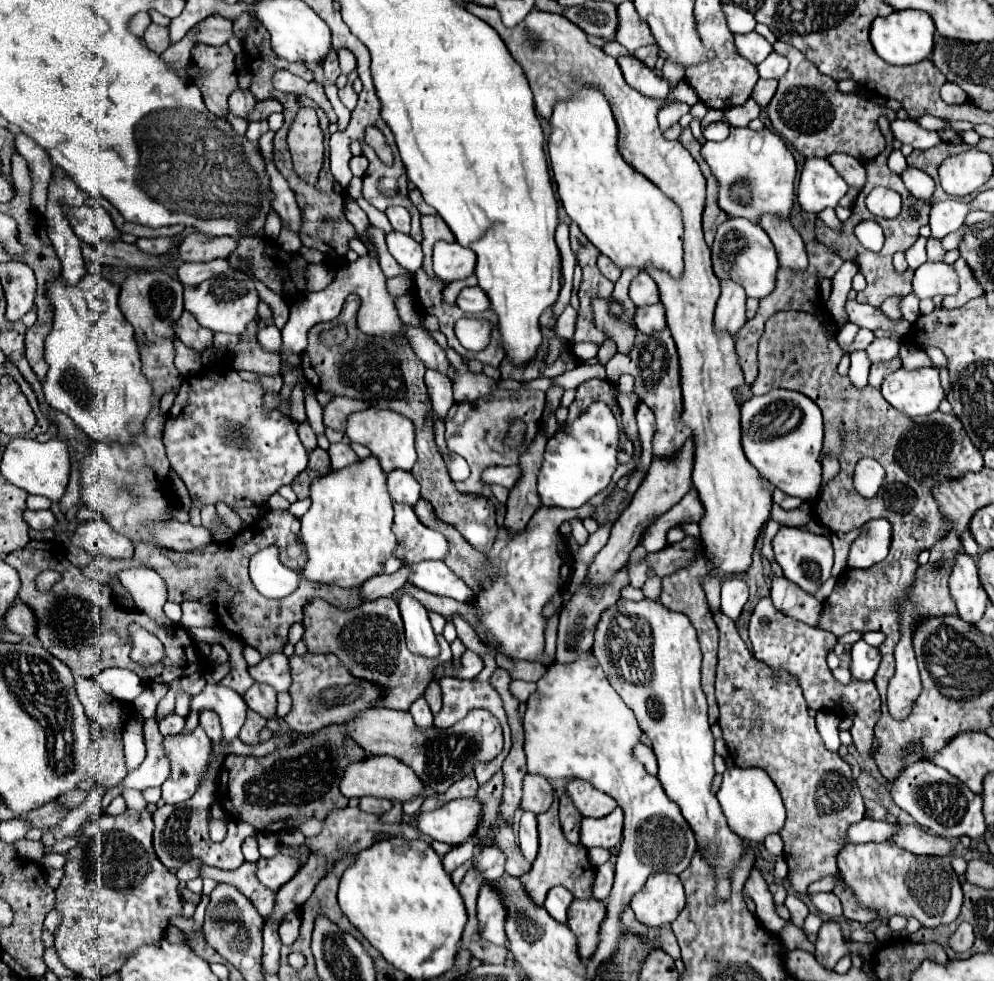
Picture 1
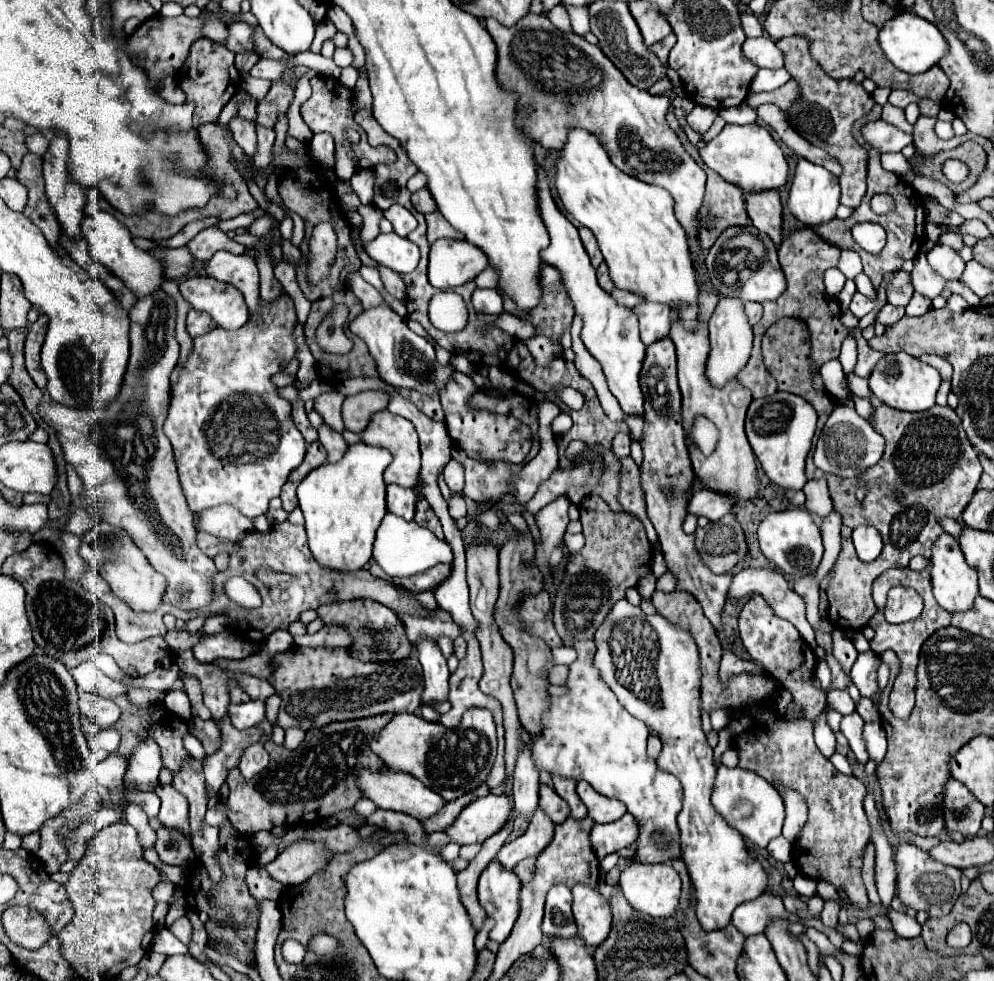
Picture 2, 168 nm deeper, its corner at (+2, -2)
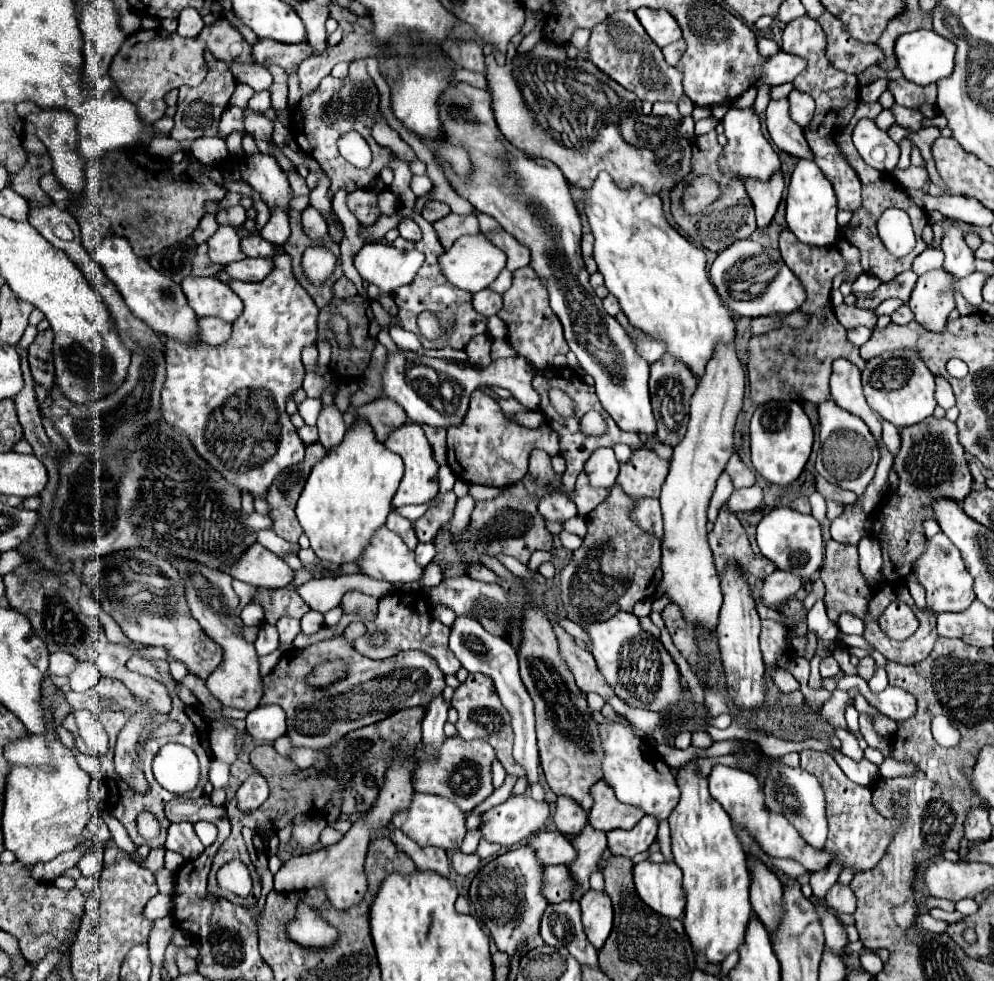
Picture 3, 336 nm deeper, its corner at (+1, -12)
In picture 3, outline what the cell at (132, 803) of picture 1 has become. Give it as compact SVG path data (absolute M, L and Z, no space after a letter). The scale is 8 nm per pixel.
M161 868L159 872L155 872L155 880L157 880L157 888L161 894L171 894L173 892L173 872L167 868Z

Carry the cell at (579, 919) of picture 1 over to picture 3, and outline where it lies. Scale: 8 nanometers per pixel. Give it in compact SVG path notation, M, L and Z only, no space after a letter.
M589 890L589 892L583 894L579 904L581 904L581 920L583 920L585 934L587 934L589 942L597 950L601 950L609 932L611 932L611 928L613 928L611 900L605 892Z

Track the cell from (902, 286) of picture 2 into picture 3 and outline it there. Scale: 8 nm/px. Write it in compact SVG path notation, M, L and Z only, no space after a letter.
M913 270L901 272L899 276L893 278L893 282L881 284L871 296L859 296L857 306L859 308L875 308L877 304L881 304L887 298L899 298L903 304L907 304L911 298L915 282L917 282L917 274Z

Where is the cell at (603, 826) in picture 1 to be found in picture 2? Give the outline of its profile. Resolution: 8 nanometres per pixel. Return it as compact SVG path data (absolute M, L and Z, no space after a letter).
M624 814L612 824L596 824L590 834L592 848L598 860L604 860L608 854L628 848L638 838L638 820L632 814Z

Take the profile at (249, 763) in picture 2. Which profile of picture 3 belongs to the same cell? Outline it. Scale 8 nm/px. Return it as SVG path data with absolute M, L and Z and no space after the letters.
M255 772L237 790L237 800L239 800L241 810L249 812L249 810L255 810L257 806L261 806L267 800L267 794L269 794L269 786L267 786L265 778L259 772Z

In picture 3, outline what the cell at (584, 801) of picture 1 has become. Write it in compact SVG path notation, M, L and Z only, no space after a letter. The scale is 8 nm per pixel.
M601 780L593 784L591 796L593 796L593 808L589 812L589 824L595 830L603 830L603 832L609 832L615 828L631 830L645 816L643 810L629 804L621 804L615 798L613 790Z

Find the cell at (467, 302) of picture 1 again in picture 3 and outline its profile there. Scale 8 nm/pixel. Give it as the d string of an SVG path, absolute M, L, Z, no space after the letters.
M481 290L477 294L473 294L473 308L483 314L485 318L495 316L501 310L501 294L491 292L491 290Z

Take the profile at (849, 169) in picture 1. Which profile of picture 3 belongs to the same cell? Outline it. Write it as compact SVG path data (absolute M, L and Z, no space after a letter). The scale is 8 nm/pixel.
M787 98L771 100L765 112L765 124L771 140L775 146L795 158L813 160L813 152L803 136L803 128L797 126L789 116L789 104Z

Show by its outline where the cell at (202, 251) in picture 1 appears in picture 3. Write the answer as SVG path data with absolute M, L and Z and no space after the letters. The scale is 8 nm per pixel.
M221 226L209 240L209 258L213 264L229 264L229 262L235 262L235 260L243 260L245 254L241 252L239 248L239 236L235 232L235 228L231 226Z

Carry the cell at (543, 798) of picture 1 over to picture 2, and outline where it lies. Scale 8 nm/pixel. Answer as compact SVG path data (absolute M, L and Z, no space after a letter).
M542 784L540 786L540 806L544 808L544 812L554 820L554 824L562 824L568 816L570 816L570 808L568 802L564 802L554 788Z

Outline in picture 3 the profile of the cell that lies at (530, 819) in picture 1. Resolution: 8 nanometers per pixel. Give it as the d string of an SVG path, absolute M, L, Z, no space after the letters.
M467 614L457 616L455 624L451 626L451 636L449 636L449 648L455 652L459 658L461 666L467 668L469 672L483 672L491 676L495 682L495 690L505 706L505 710L511 716L511 726L515 734L513 742L513 758L519 762L519 766L525 768L525 776L529 786L533 786L539 780L539 750L537 750L537 738L535 738L535 714L533 714L533 700L529 698L529 692L525 690L521 678L519 678L519 666L517 666L517 654L509 642L505 642L499 636L493 636L485 632L485 628L475 620L469 618Z

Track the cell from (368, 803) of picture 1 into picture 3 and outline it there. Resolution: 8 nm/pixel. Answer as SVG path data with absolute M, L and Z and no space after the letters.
M391 830L389 840L399 850L409 854L419 870L433 870L441 876L449 876L449 862L447 862L445 850L441 850L437 846L419 846L409 836L405 836L401 830Z

